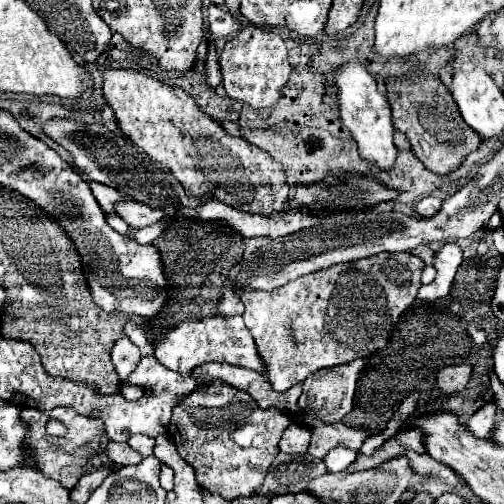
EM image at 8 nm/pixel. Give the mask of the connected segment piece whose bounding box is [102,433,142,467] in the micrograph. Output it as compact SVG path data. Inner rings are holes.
M102 433L102 445L108 453L108 457L120 465L120 467L126 467L126 465L138 465L142 461L142 455L138 451L134 451L128 443L114 443L106 437L106 433Z

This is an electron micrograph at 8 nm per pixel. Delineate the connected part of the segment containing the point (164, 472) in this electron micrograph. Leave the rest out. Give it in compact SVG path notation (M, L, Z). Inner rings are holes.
M162 463L162 469L160 469L160 485L166 489L166 491L172 491L174 487L174 473L168 465Z

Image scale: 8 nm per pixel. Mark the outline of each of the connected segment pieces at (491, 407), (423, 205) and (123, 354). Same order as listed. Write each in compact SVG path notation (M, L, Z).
M488 403L468 419L466 429L470 429L470 433L474 437L484 439L486 433L490 433L490 429L494 429L494 419L496 419L496 405Z
M424 197L420 203L418 203L418 215L420 217L434 217L434 213L440 209L440 205L442 205L442 199L438 199L438 197Z
M126 335L114 343L110 355L112 355L112 363L116 367L120 381L126 381L140 361L140 349Z

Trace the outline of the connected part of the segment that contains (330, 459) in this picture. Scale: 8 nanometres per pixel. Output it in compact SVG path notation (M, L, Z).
M332 449L326 457L324 463L328 467L328 471L346 471L348 465L352 465L356 461L358 453L350 451L350 449Z

